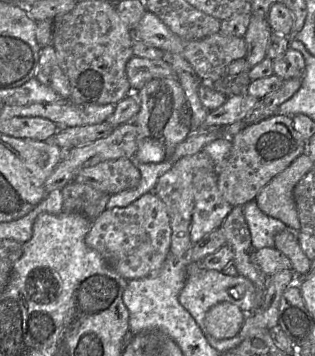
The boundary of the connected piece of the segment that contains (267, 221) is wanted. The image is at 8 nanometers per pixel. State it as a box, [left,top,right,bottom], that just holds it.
[244,199,289,250]

